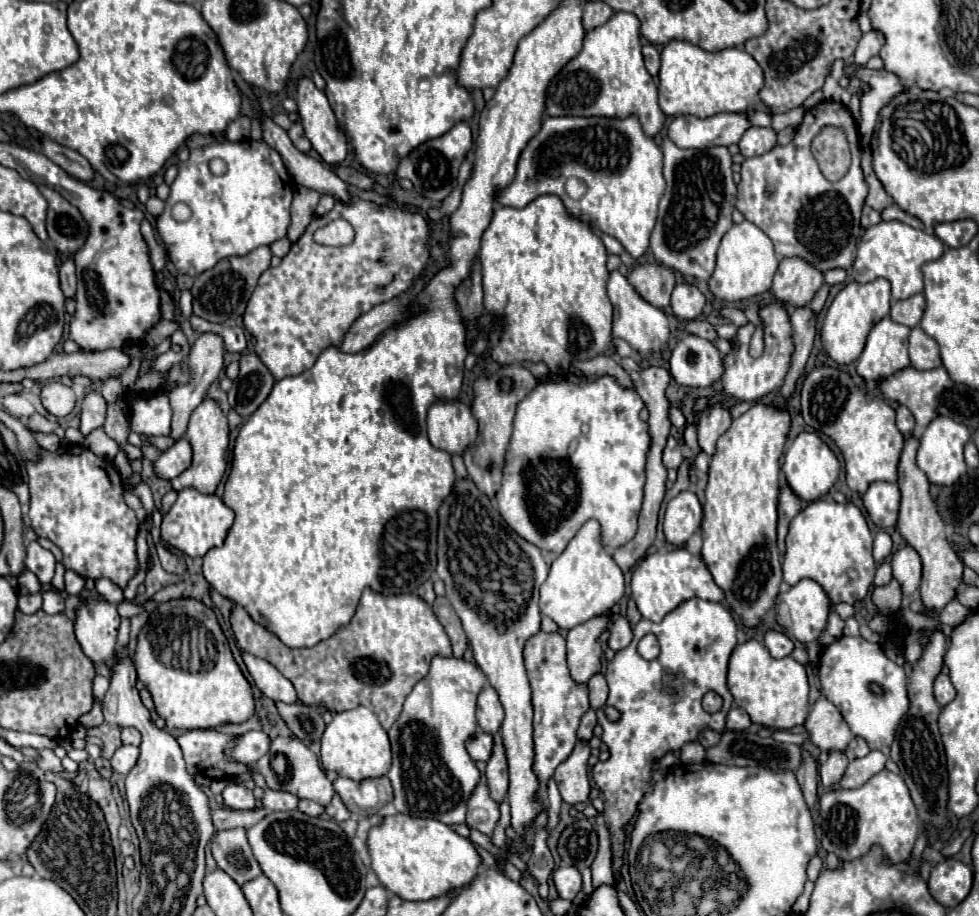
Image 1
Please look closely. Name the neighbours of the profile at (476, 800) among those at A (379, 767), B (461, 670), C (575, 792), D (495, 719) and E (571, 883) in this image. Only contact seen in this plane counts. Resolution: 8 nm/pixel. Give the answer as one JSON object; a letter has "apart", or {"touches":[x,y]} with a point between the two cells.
{"A":"apart","B":{"touches":[468,800]},"C":"apart","D":"apart","E":"apart"}

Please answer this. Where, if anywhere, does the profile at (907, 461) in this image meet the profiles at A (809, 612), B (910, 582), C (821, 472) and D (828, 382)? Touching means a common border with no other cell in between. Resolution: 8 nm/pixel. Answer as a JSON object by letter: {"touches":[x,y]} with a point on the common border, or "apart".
{"A":"apart","B":{"touches":[921,564]},"C":"apart","D":{"touches":[899,459]}}

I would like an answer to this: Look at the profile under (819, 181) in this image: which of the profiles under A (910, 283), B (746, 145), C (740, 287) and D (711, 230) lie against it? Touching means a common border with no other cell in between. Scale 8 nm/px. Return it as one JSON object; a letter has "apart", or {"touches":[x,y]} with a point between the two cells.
{"A":{"touches":[856,250]},"B":{"touches":[763,153]},"C":{"touches":[766,235]},"D":{"touches":[735,197]}}

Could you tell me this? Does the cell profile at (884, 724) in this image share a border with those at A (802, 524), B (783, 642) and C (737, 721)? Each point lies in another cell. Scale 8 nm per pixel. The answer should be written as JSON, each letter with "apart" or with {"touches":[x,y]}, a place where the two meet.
{"A":{"touches":[833,640]},"B":"apart","C":"apart"}

